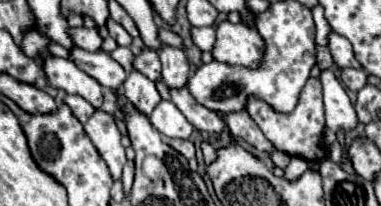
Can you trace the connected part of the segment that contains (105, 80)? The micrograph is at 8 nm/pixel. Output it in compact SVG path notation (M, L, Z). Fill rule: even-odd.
M74 47L70 51L70 59L82 69L86 71L90 77L94 77L102 87L110 87L110 89L120 89L122 83L126 81L128 73L124 71L124 67L114 61L108 53L98 51L98 53L90 53L86 49Z

